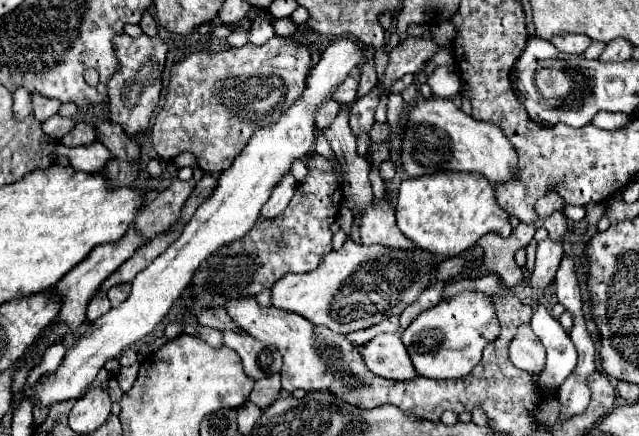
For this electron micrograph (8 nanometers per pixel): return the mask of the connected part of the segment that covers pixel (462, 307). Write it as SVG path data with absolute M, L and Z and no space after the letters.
M462 292L448 300L440 300L434 308L424 310L404 332L402 342L410 354L410 360L420 376L426 378L462 378L482 358L486 344L494 342L500 334L494 302L482 292Z

